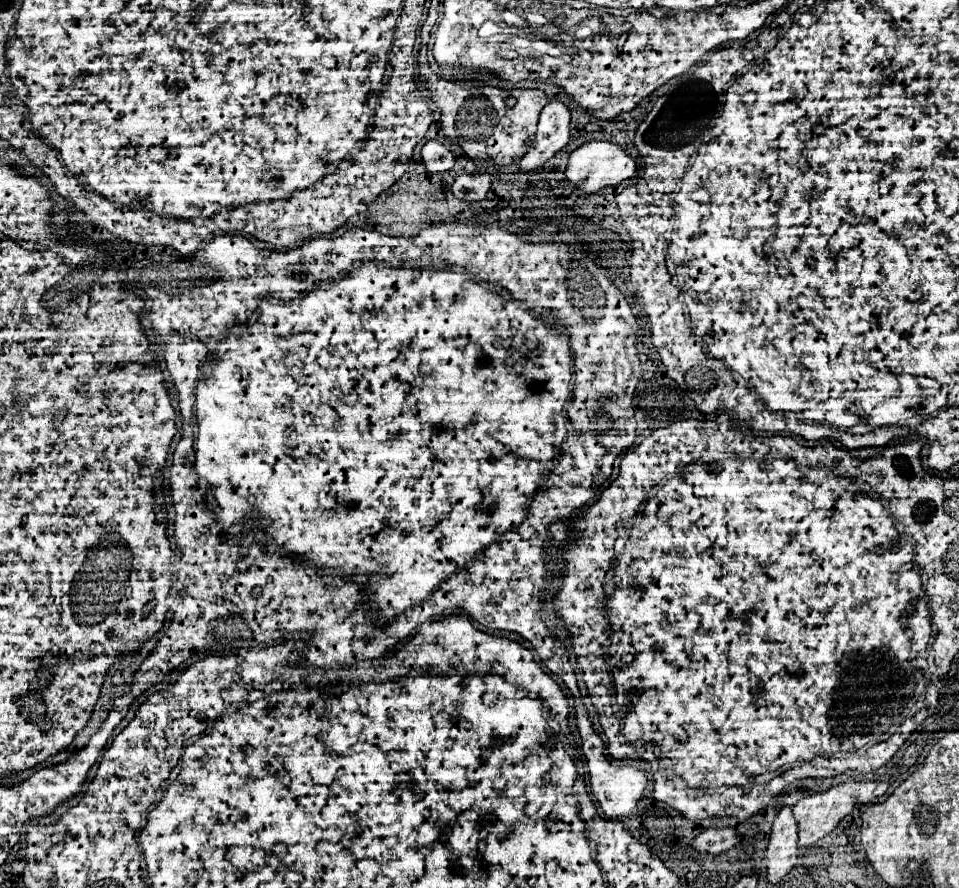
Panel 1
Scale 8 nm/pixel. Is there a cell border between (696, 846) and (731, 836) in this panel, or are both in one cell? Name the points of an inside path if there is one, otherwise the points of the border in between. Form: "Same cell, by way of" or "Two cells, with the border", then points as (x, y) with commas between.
Same cell, by way of (700, 842), (717, 836)

